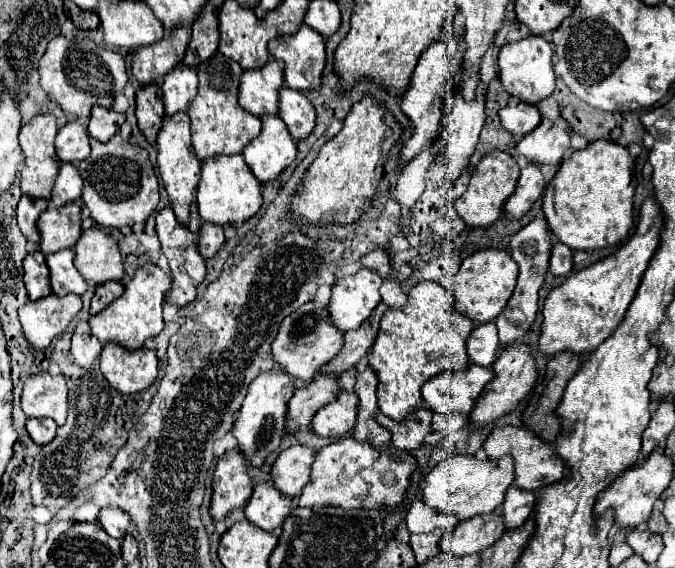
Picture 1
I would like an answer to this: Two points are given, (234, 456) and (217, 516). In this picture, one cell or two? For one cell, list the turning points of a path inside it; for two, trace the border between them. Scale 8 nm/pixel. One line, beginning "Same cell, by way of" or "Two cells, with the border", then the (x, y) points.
Same cell, by way of (226, 481), (226, 503)

